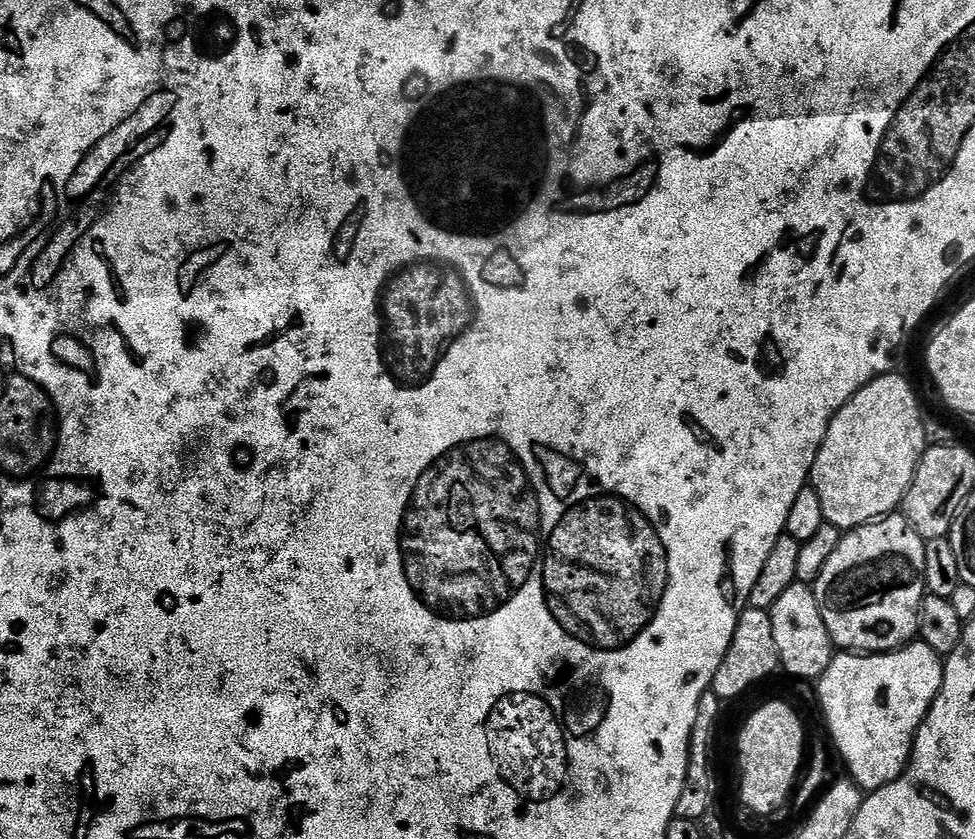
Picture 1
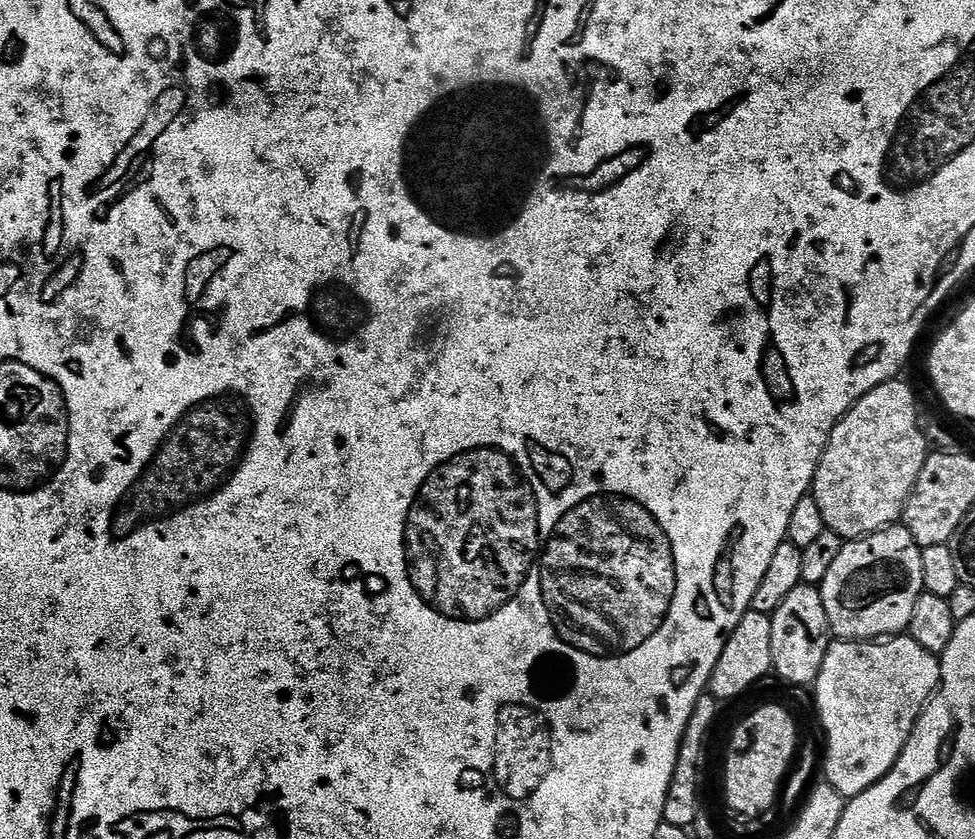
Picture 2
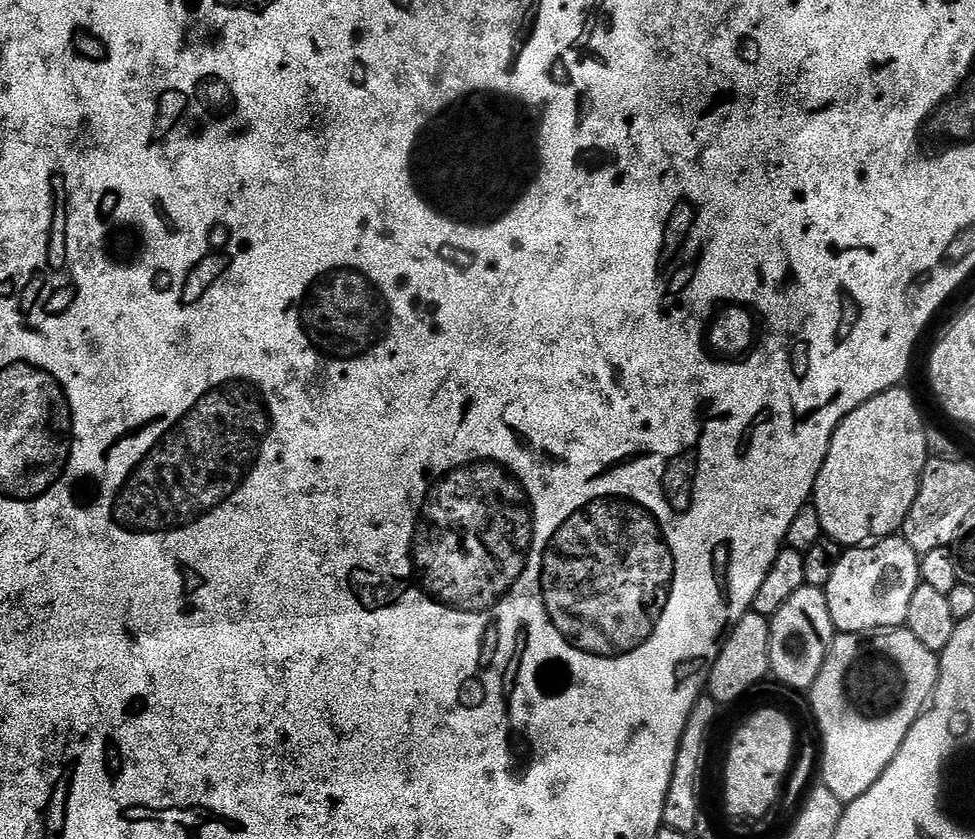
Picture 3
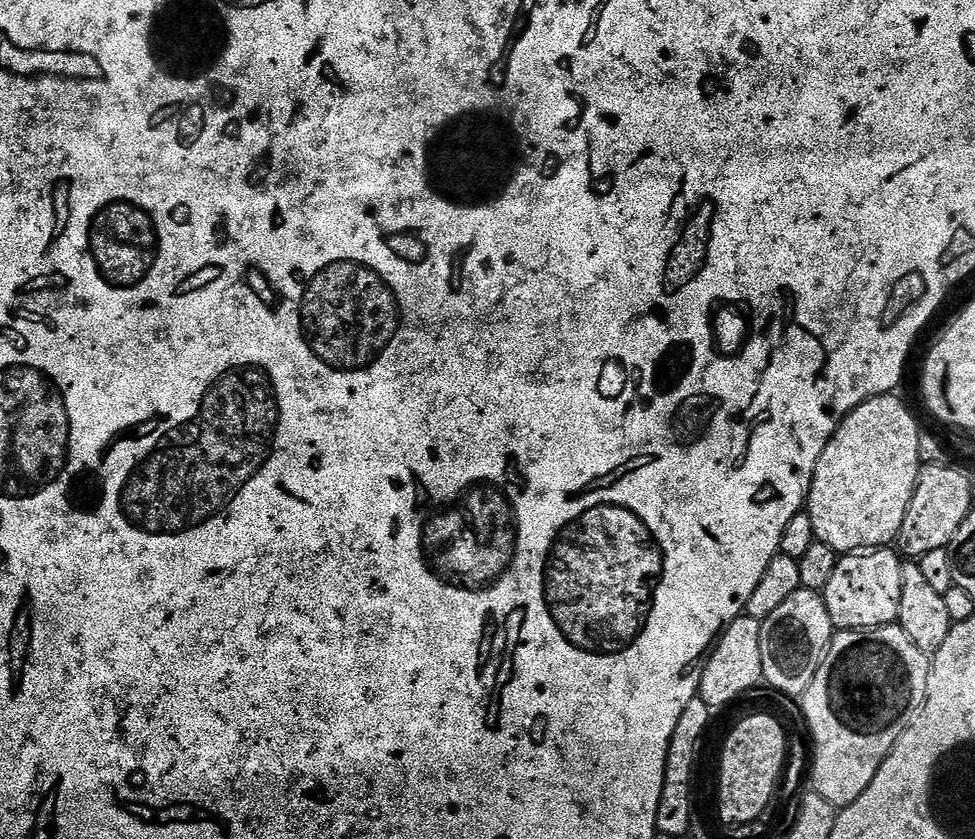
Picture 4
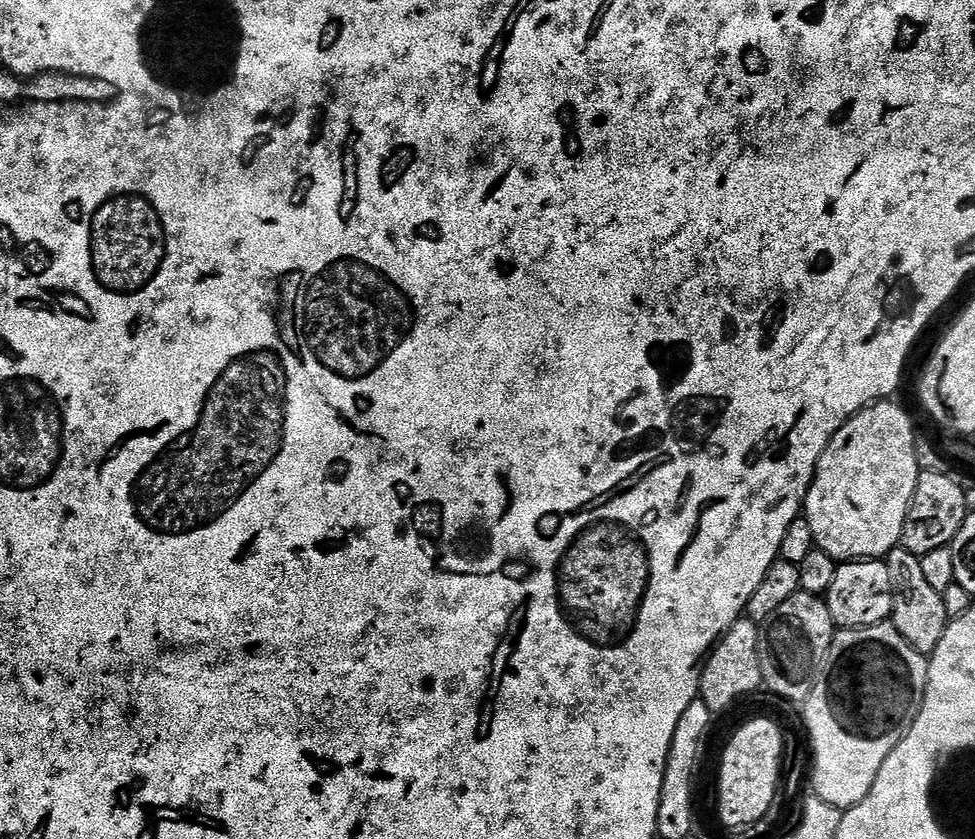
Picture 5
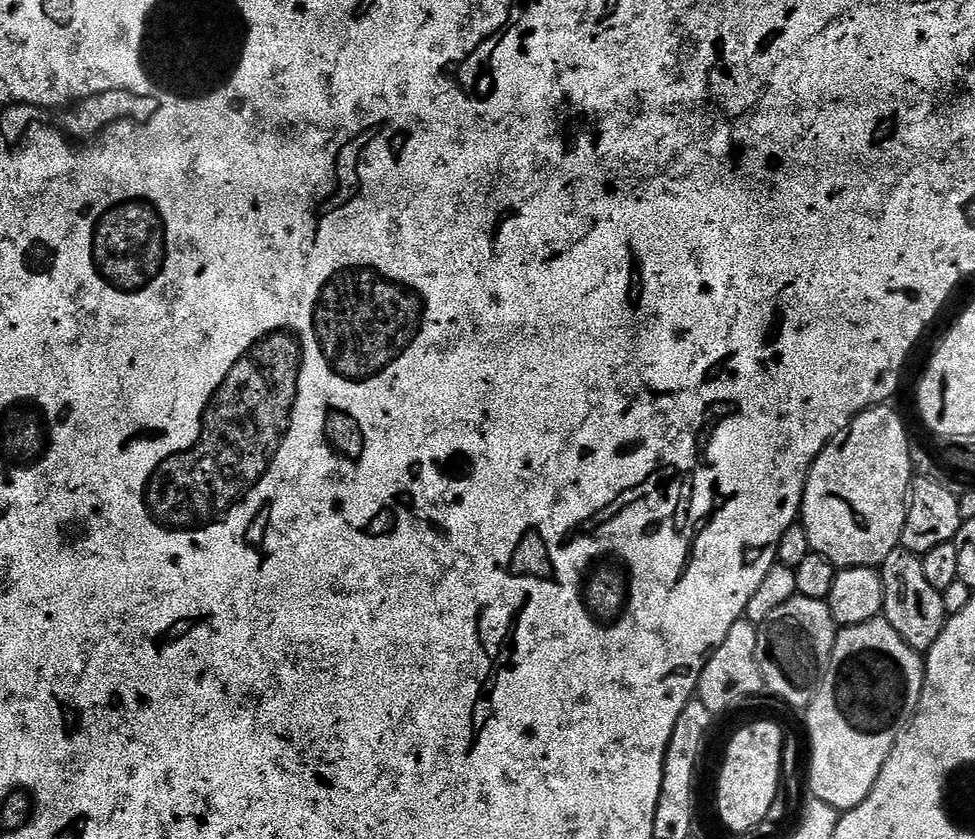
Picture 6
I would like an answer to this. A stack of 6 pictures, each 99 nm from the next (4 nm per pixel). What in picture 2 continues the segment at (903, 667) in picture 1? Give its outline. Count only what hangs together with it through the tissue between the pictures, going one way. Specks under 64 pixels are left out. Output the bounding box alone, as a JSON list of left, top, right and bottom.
[820,634,939,794]

